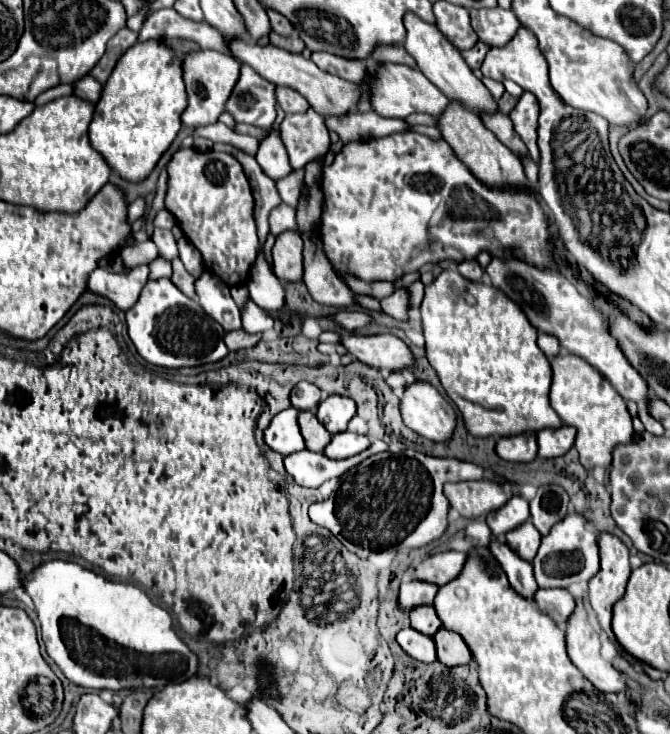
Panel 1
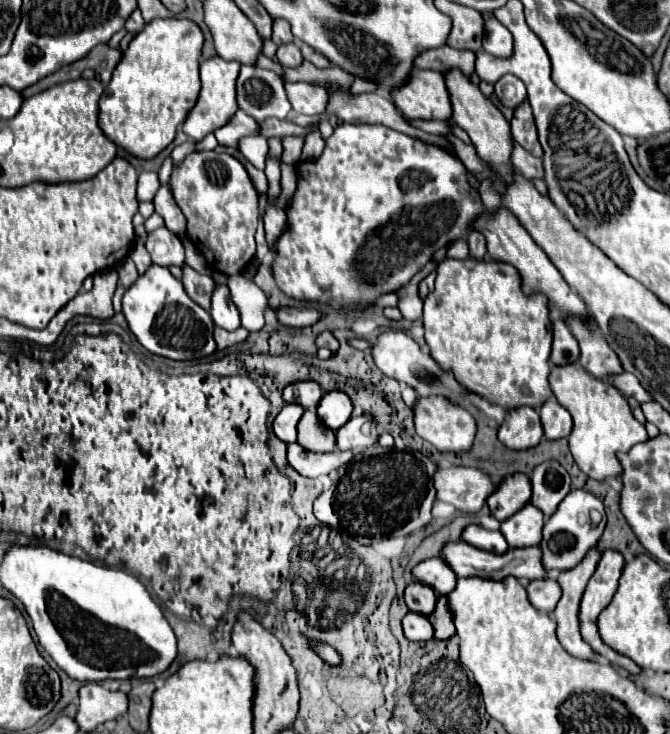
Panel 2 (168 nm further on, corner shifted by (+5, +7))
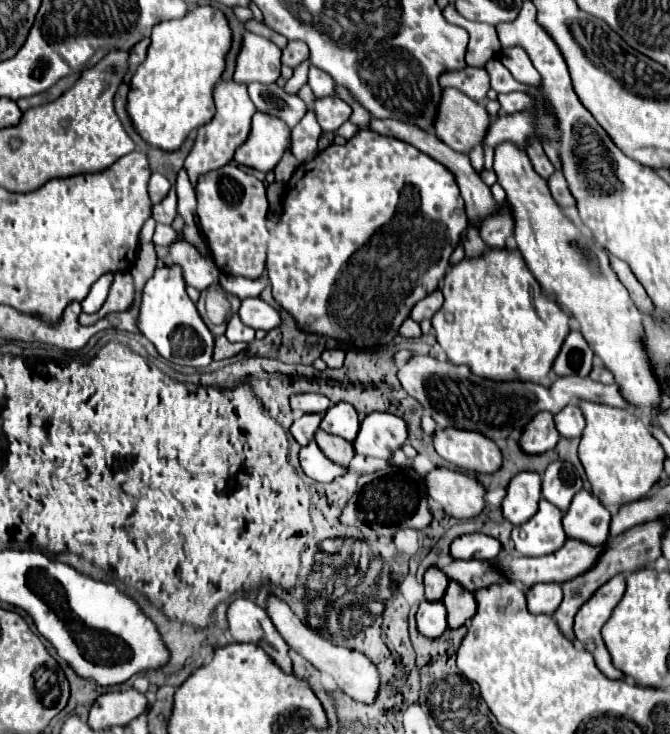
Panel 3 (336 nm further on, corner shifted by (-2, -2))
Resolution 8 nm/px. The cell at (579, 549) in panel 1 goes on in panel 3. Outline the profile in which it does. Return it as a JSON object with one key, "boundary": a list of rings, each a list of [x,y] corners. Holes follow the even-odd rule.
{"boundary":[[[580,490],[574,496],[562,524],[568,538],[578,538],[588,544],[604,544],[608,540],[610,510],[602,506],[594,494]]]}

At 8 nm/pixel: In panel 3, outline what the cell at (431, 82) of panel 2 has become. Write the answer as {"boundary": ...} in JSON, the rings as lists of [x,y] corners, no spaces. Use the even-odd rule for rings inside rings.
{"boundary":[[[444,88],[444,100],[436,116],[436,136],[444,140],[452,150],[468,154],[474,146],[482,146],[490,126],[490,116],[484,106],[472,98],[456,92],[456,88]]]}

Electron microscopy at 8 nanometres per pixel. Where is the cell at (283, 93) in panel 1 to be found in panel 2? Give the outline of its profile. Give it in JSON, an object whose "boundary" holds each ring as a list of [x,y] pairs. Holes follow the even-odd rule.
{"boundary":[[[285,81],[287,99],[295,113],[303,115],[319,115],[325,113],[327,91],[313,83],[289,83]]]}

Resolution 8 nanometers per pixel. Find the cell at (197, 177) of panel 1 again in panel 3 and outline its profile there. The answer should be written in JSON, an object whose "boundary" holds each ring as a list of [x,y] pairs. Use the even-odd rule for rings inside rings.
{"boundary":[[[226,164],[224,168],[208,172],[208,176],[200,178],[196,196],[200,224],[218,270],[224,274],[258,280],[264,274],[268,242],[268,200],[264,184],[258,178],[242,172],[236,164]]]}

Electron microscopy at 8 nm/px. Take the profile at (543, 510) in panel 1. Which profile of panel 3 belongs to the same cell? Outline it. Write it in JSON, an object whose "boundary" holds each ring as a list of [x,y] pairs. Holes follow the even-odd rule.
{"boundary":[[[554,460],[548,464],[542,476],[542,496],[556,504],[562,512],[568,510],[572,496],[582,488],[582,478],[574,464],[564,460]]]}

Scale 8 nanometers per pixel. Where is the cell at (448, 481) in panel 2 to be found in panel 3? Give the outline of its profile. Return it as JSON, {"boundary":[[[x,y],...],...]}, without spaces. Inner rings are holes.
{"boundary":[[[434,468],[426,474],[426,492],[444,512],[458,520],[468,520],[484,510],[486,488],[472,476],[454,468]]]}

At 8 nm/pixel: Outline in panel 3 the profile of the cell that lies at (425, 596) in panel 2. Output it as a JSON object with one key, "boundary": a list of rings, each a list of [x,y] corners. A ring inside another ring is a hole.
{"boundary":[[[432,566],[424,574],[424,588],[426,588],[424,590],[426,592],[426,600],[442,600],[444,592],[448,588],[448,576],[440,568]]]}

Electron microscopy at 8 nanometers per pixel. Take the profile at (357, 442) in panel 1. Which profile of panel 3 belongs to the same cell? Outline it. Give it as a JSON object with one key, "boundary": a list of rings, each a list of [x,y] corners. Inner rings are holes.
{"boundary":[[[372,412],[362,424],[356,440],[352,442],[356,454],[388,460],[408,440],[406,422],[390,412]]]}

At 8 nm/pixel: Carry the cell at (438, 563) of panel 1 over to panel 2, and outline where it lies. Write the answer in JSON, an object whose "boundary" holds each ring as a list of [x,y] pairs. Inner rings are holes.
{"boundary":[[[449,541],[443,545],[439,557],[453,569],[457,577],[471,577],[479,575],[483,579],[503,579],[503,577],[529,577],[529,579],[539,579],[545,577],[545,569],[541,567],[541,551],[537,547],[527,547],[527,549],[509,549],[505,555],[495,555],[483,549],[477,549],[465,541]]]}

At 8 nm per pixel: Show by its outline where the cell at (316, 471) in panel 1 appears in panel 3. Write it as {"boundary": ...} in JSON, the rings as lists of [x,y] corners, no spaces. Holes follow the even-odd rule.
{"boundary":[[[314,440],[300,450],[300,464],[302,464],[304,474],[310,476],[316,482],[332,482],[334,478],[338,478],[346,472],[346,468],[340,468],[338,464],[332,464],[320,452],[320,448]]]}

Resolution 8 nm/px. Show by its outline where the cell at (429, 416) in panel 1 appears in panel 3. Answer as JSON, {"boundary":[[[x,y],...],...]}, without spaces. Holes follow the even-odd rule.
{"boundary":[[[456,428],[436,430],[436,452],[462,470],[492,474],[502,468],[502,450],[494,440],[480,436],[478,432],[464,432]]]}

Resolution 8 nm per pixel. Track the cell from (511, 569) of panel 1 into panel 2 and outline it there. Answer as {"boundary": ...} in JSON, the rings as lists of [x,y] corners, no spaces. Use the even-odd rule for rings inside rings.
{"boundary":[[[469,525],[463,531],[463,539],[467,543],[475,545],[477,549],[487,549],[487,551],[493,551],[493,553],[507,553],[509,551],[509,545],[503,539],[501,531],[489,531],[481,525]]]}

